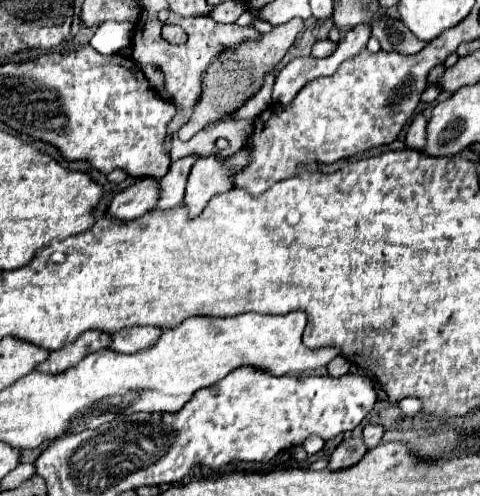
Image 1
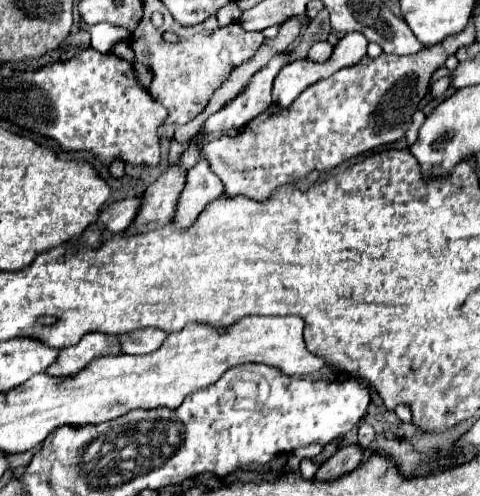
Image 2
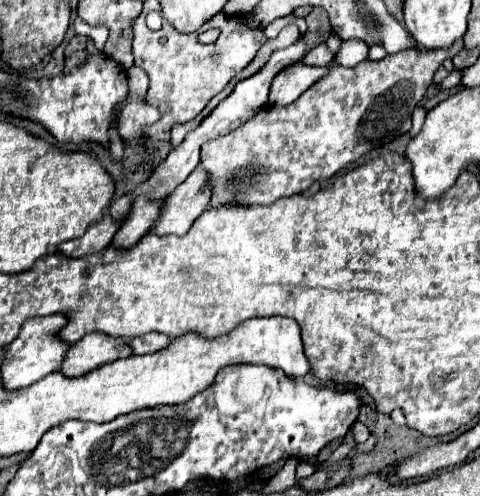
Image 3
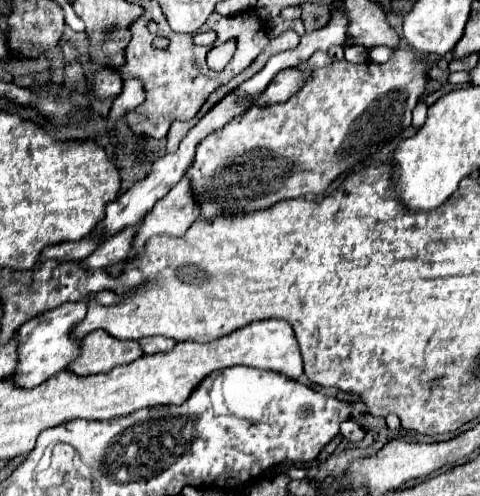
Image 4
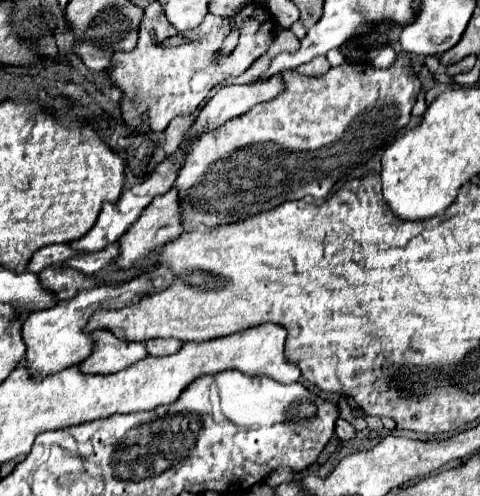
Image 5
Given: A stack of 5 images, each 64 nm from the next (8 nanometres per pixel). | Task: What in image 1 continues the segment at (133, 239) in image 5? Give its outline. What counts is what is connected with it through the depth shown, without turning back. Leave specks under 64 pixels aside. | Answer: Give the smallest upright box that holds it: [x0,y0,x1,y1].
[184,146,250,216]

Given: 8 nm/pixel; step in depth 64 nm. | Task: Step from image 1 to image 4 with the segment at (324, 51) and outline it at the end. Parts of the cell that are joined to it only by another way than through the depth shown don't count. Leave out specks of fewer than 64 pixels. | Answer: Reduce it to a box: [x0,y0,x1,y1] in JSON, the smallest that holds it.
[298,52,332,70]

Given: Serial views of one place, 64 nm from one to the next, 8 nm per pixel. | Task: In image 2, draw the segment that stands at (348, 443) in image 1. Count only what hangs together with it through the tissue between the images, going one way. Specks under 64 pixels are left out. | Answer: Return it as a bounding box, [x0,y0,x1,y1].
[316,444,364,480]

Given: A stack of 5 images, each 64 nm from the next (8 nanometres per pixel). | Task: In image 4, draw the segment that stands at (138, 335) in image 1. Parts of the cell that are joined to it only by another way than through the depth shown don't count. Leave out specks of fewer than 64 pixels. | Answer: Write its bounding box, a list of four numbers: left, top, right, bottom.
[138,336,176,354]

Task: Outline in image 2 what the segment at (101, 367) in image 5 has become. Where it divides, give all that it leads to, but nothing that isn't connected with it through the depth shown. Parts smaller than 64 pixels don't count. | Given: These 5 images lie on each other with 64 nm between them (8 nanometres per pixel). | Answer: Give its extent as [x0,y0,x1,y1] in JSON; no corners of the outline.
[46,332,120,376]

